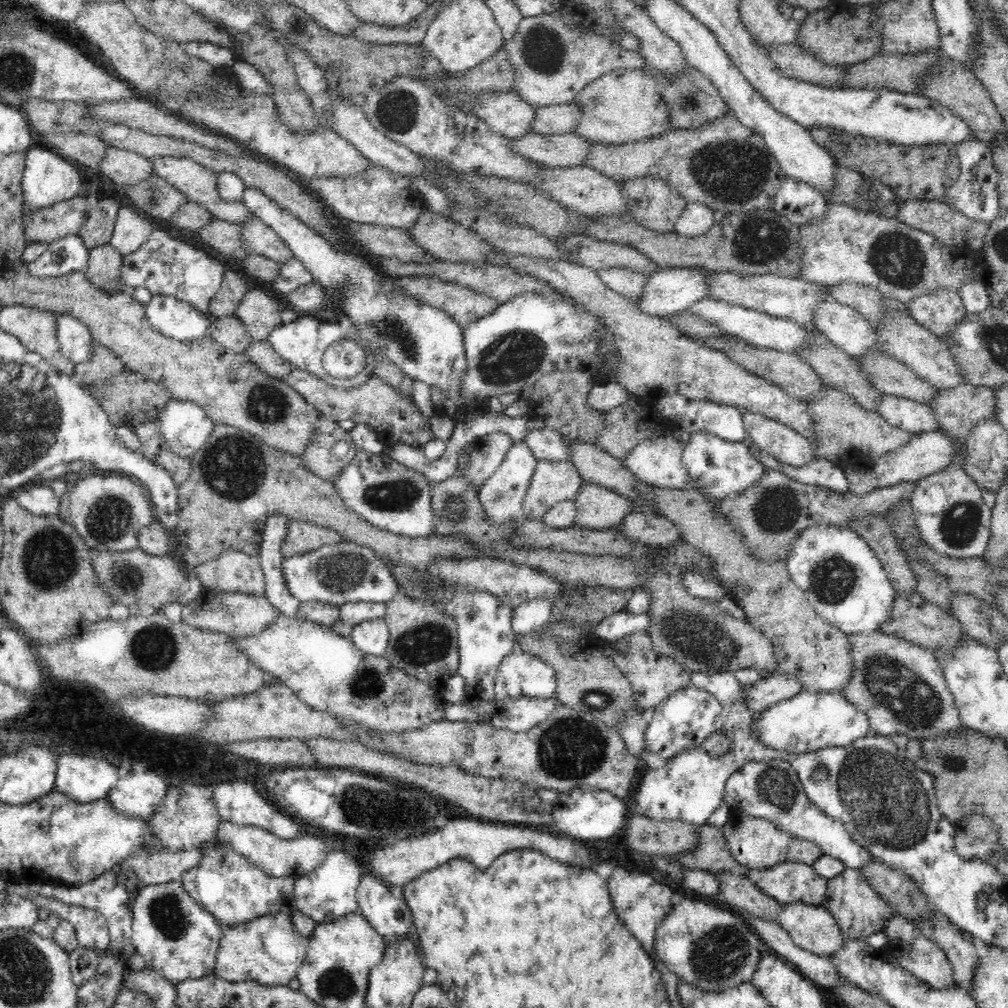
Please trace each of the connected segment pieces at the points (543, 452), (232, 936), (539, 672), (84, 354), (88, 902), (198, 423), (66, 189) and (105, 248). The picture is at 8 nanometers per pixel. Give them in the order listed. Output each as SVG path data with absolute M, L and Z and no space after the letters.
M544 426L526 432L525 444L537 460L546 462L572 462L571 446L559 432Z
M293 908L242 922L222 932L213 972L228 982L256 981L264 985L287 985L297 976L297 970L305 960L307 948L298 945L298 935L290 917Z
M508 654L496 674L497 700L550 698L557 694L557 678L552 665L533 654Z
M59 314L57 338L62 354L75 366L89 362L94 341L85 324L72 316Z
M108 869L103 875L94 879L90 883L84 883L78 886L57 885L56 883L45 880L30 883L30 891L48 897L54 901L60 901L64 905L80 906L92 910L97 910L108 920L109 927L109 943L107 944L107 952L111 952L112 956L119 956L128 960L132 954L136 953L136 947L132 942L132 924L133 910L130 909L130 894L124 885L124 879L115 869Z
M170 399L157 420L166 445L182 458L192 457L203 448L215 425L202 407L188 400Z
M33 148L27 150L25 169L23 172L23 214L30 211L52 206L60 201L72 200L83 194L82 178L78 174L80 170L74 168L74 162L66 162L64 157L50 150Z
M111 243L98 245L88 251L85 275L99 289L107 292L115 289L121 278L123 256L116 251Z

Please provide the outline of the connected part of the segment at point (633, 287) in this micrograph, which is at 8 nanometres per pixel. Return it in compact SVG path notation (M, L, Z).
M608 268L597 271L602 282L614 292L638 303L642 298L648 277L629 268Z

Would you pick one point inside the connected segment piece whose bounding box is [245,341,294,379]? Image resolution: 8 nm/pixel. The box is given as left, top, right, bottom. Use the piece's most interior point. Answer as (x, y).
(268, 361)

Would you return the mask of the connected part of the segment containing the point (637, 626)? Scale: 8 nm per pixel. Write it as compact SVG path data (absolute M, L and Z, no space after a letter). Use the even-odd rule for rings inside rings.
M622 610L603 618L592 634L598 639L617 641L634 632L648 632L648 628L650 628L649 614L632 614Z

